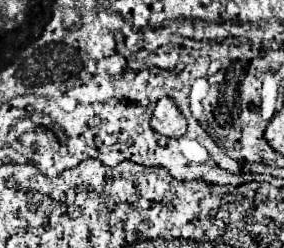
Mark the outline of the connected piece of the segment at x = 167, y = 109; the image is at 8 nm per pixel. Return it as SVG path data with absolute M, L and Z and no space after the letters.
M165 97L165 99L159 99L153 111L151 127L165 137L183 137L187 131L187 121L183 113L177 109L175 101Z

